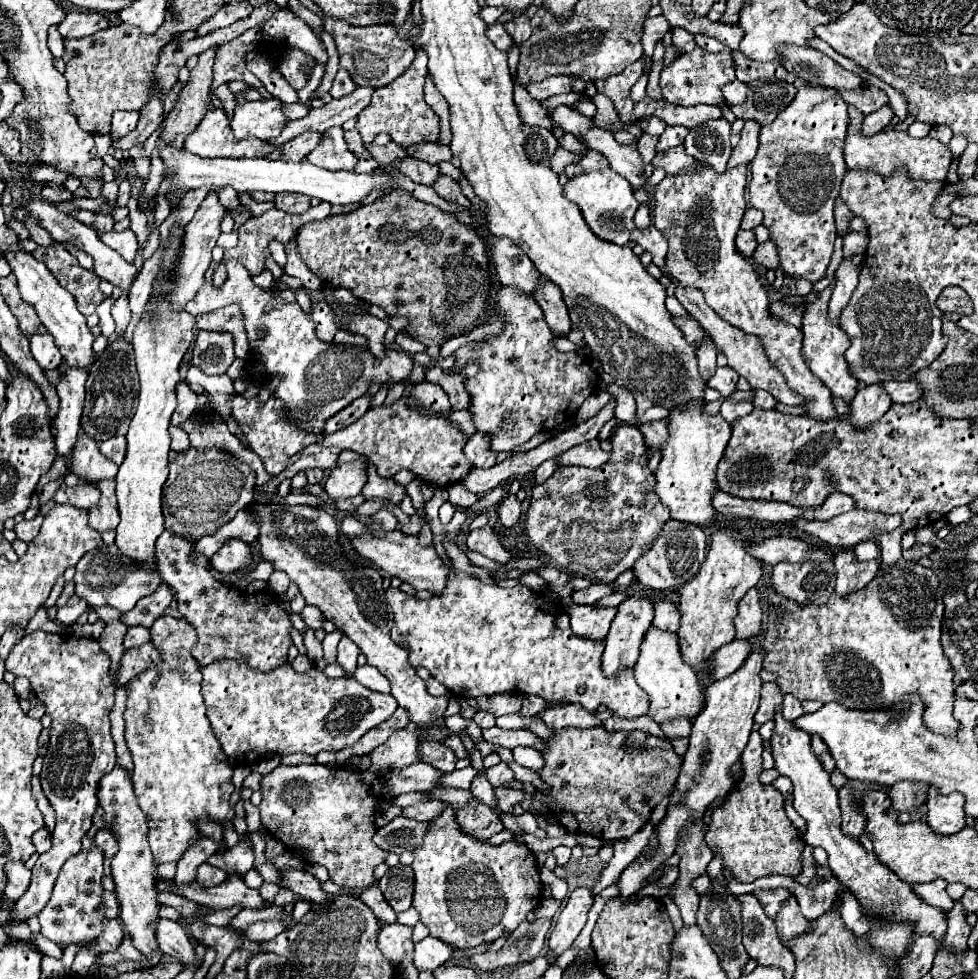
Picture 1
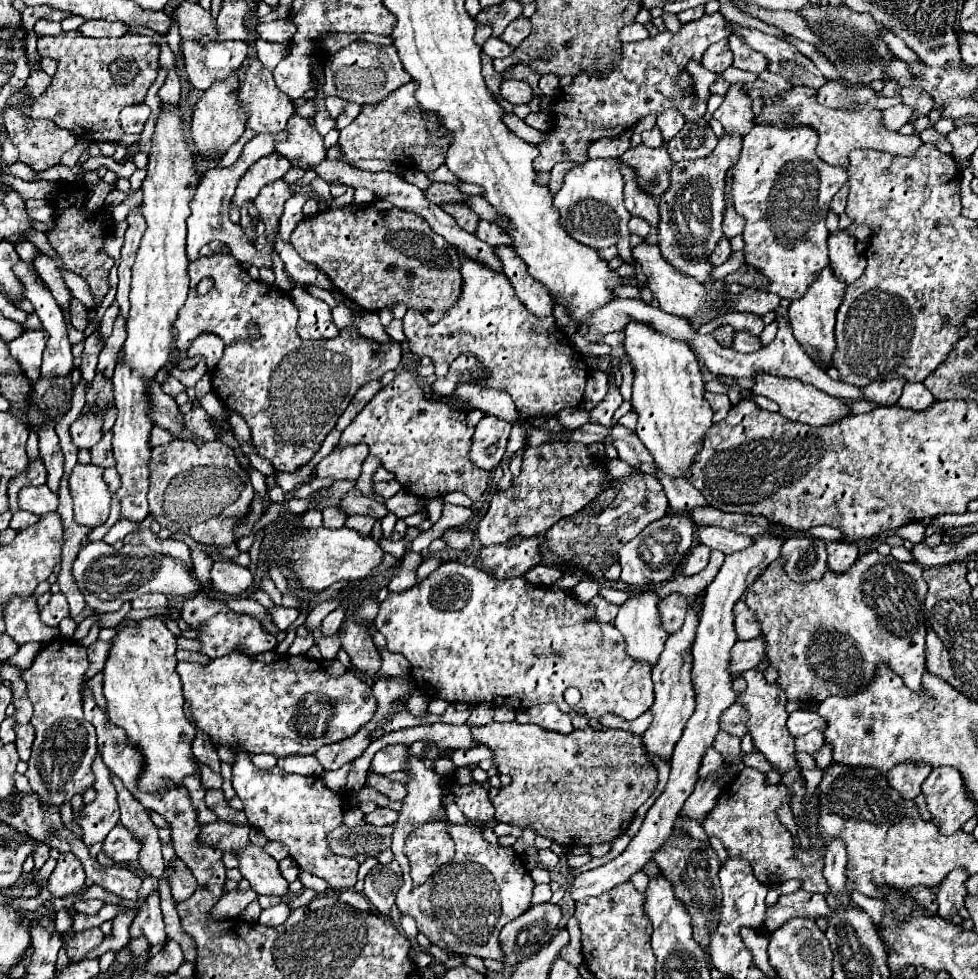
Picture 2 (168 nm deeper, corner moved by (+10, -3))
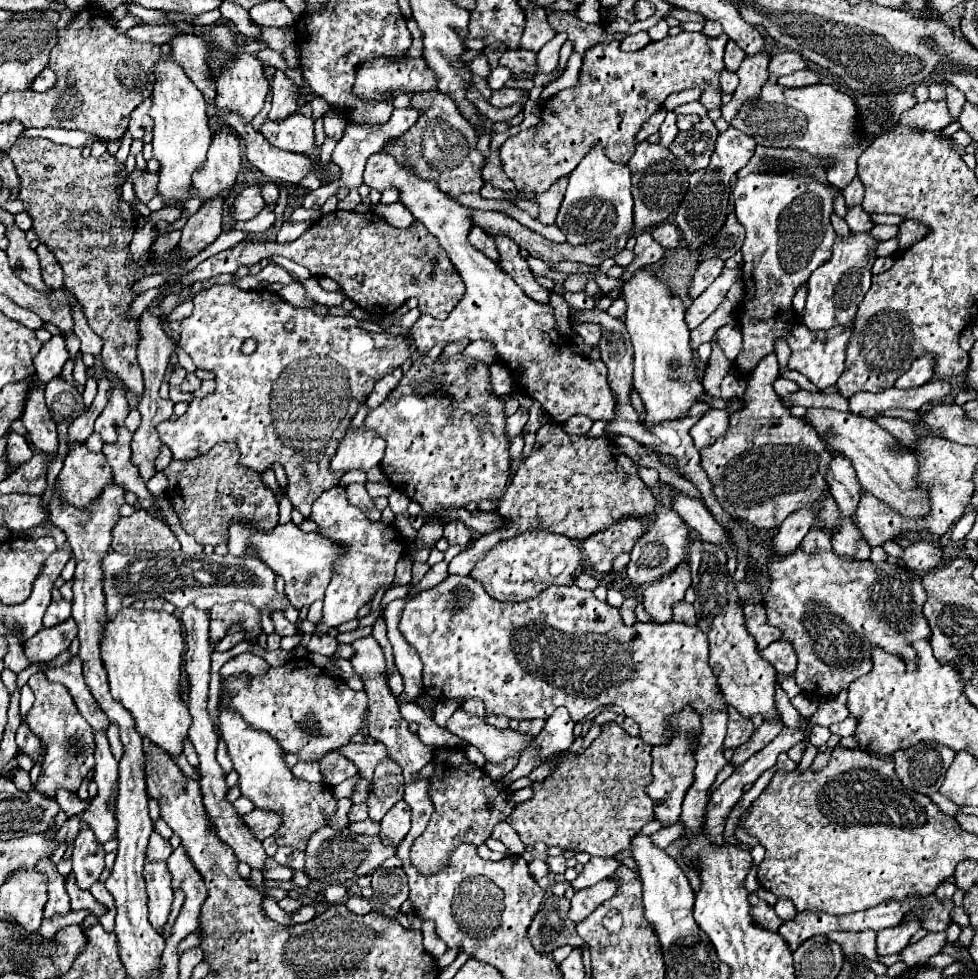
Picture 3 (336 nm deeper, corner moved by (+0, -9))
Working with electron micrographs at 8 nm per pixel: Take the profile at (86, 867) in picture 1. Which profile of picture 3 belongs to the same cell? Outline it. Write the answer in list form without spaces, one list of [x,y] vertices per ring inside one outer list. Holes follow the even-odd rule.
[[[79,836],[73,842],[73,872],[77,876],[77,886],[87,890],[91,888],[103,868],[105,868],[105,850],[101,844],[97,844],[93,838],[89,836]]]

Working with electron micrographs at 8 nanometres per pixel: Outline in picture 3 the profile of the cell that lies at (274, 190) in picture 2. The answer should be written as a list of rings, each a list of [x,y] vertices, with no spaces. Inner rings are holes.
[[[273,182],[261,184],[261,196],[263,196],[263,200],[265,200],[267,204],[275,204],[277,198],[279,198],[279,188],[277,188],[277,184],[273,184]]]

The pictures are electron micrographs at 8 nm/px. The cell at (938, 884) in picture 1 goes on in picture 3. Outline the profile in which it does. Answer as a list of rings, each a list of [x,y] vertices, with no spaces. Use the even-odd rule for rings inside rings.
[[[915,914],[907,918],[907,922],[895,926],[895,928],[885,928],[877,932],[877,954],[887,956],[887,954],[899,954],[911,940],[911,936],[919,930],[919,920]]]

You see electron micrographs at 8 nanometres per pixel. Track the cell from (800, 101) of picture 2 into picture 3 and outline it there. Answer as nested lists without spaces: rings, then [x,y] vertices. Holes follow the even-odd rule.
[[[765,82],[761,88],[761,94],[757,98],[749,100],[749,104],[745,102],[739,108],[739,114],[729,122],[729,126],[745,132],[757,144],[763,144],[763,146],[801,148],[801,150],[813,152],[815,156],[835,158],[835,162],[829,166],[827,178],[839,190],[849,186],[851,180],[855,178],[855,162],[859,158],[859,152],[863,152],[863,148],[855,148],[855,144],[859,144],[859,132],[855,132],[855,102],[851,100],[851,96],[841,94],[839,90],[835,90],[829,84],[813,84],[813,86],[805,86],[805,88],[787,88],[787,86],[779,86],[773,82]]]

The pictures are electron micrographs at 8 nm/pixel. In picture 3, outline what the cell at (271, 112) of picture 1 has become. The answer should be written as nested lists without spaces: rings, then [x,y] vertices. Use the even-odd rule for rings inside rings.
[[[281,70],[275,72],[275,76],[271,80],[271,90],[273,90],[273,106],[271,106],[269,118],[271,120],[281,120],[281,118],[287,118],[287,116],[295,114],[297,88]]]

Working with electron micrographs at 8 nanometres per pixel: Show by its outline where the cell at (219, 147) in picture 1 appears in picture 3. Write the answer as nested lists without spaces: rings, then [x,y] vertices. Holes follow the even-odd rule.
[[[237,52],[233,64],[223,66],[217,78],[217,106],[221,110],[239,112],[245,122],[251,122],[263,108],[269,82],[261,60],[255,54]]]

